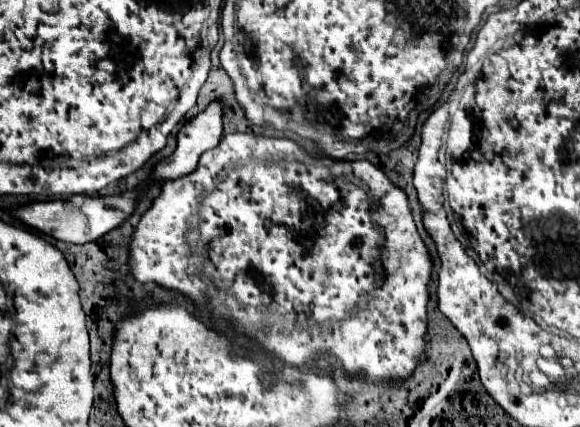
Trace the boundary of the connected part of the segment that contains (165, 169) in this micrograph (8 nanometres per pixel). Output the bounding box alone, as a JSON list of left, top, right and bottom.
[151,99,223,181]

